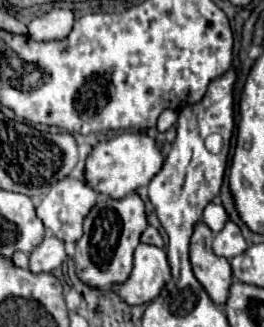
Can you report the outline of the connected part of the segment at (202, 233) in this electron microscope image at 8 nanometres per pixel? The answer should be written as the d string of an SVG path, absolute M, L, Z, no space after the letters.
M198 222L198 228L194 228L194 236L190 240L190 262L194 276L204 286L212 302L224 306L232 286L230 262L212 252L212 232L202 222Z

